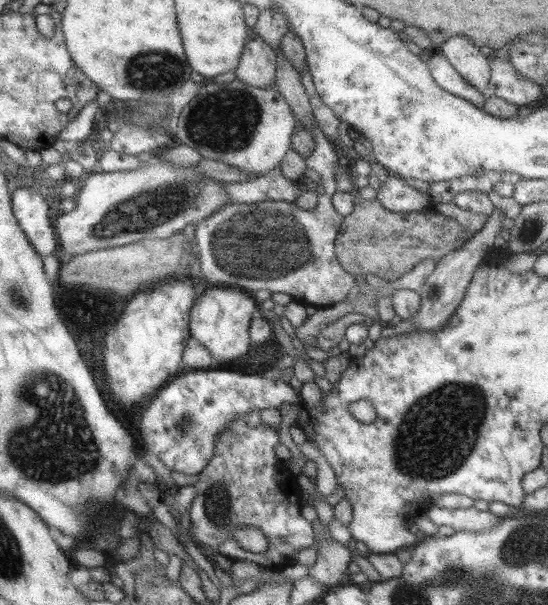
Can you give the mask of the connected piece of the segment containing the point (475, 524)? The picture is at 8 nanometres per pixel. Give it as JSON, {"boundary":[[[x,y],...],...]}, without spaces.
{"boundary":[[[435,506],[426,508],[426,514],[430,521],[439,527],[440,525],[448,525],[455,532],[457,531],[486,531],[505,519],[492,515],[489,511],[478,511],[474,507],[468,509],[441,509]]]}

